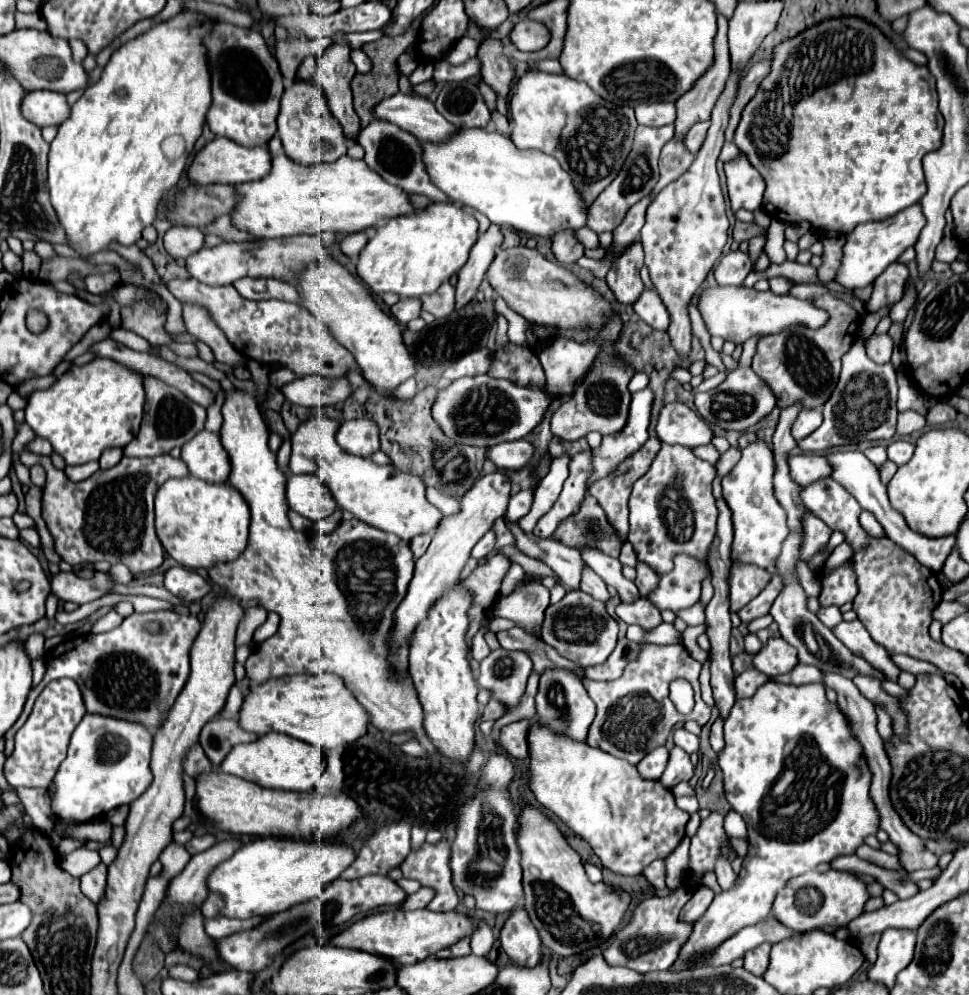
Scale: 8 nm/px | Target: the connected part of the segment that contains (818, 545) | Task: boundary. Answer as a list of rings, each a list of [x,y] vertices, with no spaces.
[[[804,513],[802,517],[802,545],[800,545],[800,557],[804,561],[812,559],[818,551],[826,549],[828,545],[828,539],[832,535],[832,529],[822,523],[822,521],[816,521],[816,517],[812,513]]]

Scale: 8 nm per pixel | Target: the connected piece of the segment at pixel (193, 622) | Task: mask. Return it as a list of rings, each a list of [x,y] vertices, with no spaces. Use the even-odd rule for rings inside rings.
[[[154,611],[132,613],[122,621],[122,625],[108,633],[84,633],[60,643],[50,653],[46,653],[48,669],[44,679],[30,691],[22,715],[6,733],[4,755],[8,757],[14,751],[14,735],[26,723],[36,697],[50,681],[60,677],[70,677],[78,681],[88,713],[136,721],[146,725],[148,729],[158,727],[158,723],[164,719],[164,713],[170,711],[190,675],[190,647],[198,631],[200,621],[194,615],[180,615],[176,611]],[[148,623],[158,623],[160,631],[146,631]]]

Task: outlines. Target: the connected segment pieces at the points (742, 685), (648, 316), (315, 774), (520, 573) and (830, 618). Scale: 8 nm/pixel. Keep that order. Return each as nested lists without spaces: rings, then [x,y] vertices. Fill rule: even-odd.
[[[748,669],[736,677],[736,697],[752,697],[760,685],[764,685],[768,677],[758,669]]]
[[[646,289],[640,295],[640,301],[636,301],[634,311],[640,315],[640,319],[650,325],[654,331],[668,331],[668,323],[670,323],[670,315],[666,305],[660,301],[660,297]]]
[[[266,733],[258,741],[248,745],[234,747],[224,763],[220,765],[224,773],[238,775],[246,781],[252,781],[266,789],[282,789],[282,791],[312,791],[324,769],[324,755],[318,747],[308,745],[306,741],[288,737],[284,733]]]
[[[512,564],[500,588],[501,594],[508,596],[523,579],[525,572],[519,564]]]
[[[836,605],[820,607],[818,613],[816,613],[816,617],[818,617],[818,619],[830,630],[832,630],[832,625],[838,625],[838,623],[842,621],[842,613],[840,613],[840,609],[838,609]]]

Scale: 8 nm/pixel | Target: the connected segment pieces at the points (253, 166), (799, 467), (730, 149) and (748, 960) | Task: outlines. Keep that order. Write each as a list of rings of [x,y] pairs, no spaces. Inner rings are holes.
[[[216,137],[214,141],[206,143],[196,155],[192,165],[188,167],[188,179],[198,185],[208,185],[208,183],[228,183],[228,185],[238,185],[238,183],[248,183],[264,177],[270,169],[270,151],[266,147],[242,147],[226,137]]]
[[[792,455],[788,457],[790,477],[798,485],[808,485],[820,477],[830,477],[830,465],[822,455]]]
[[[726,141],[726,143],[724,143],[724,149],[722,149],[722,153],[720,153],[720,161],[722,161],[722,163],[728,163],[728,161],[734,161],[738,155],[740,155],[740,149],[738,149],[734,143]]]
[[[762,945],[762,947],[756,947],[752,951],[748,951],[744,955],[744,969],[762,977],[764,975],[764,969],[768,967],[768,953],[770,953],[770,947],[772,945]]]

